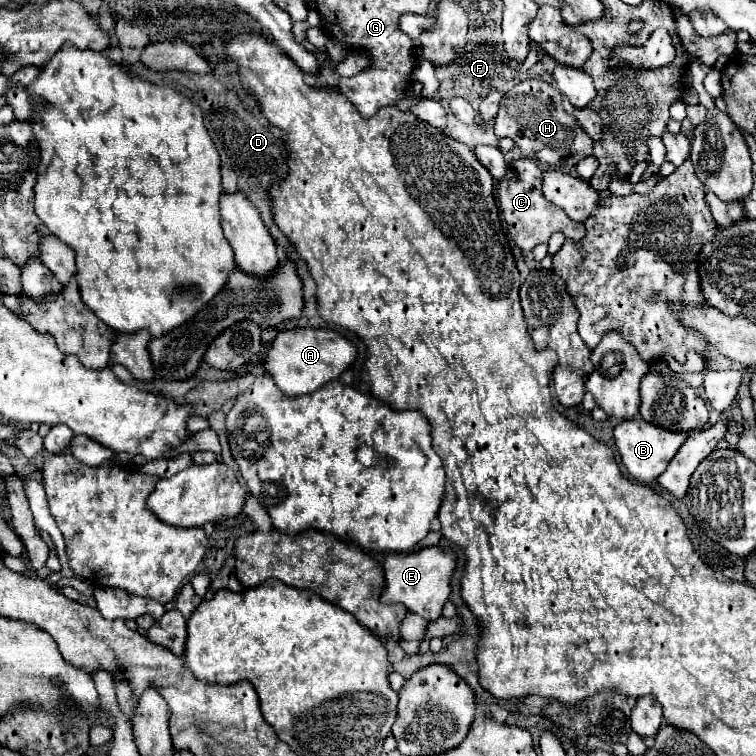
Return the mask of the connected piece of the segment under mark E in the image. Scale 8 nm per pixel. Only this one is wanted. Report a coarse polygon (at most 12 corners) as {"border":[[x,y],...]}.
{"border":[[438,546],[384,558],[380,600],[438,620],[456,556]]}

